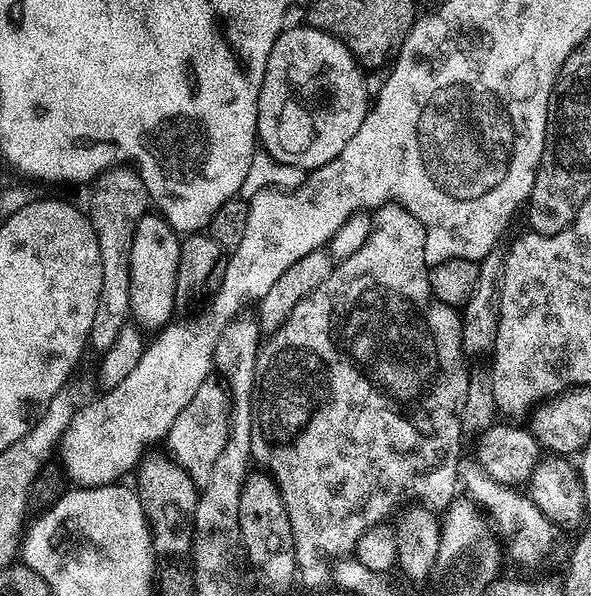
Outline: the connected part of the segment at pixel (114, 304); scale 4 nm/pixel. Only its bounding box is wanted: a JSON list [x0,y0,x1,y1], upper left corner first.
[88,166,152,354]

